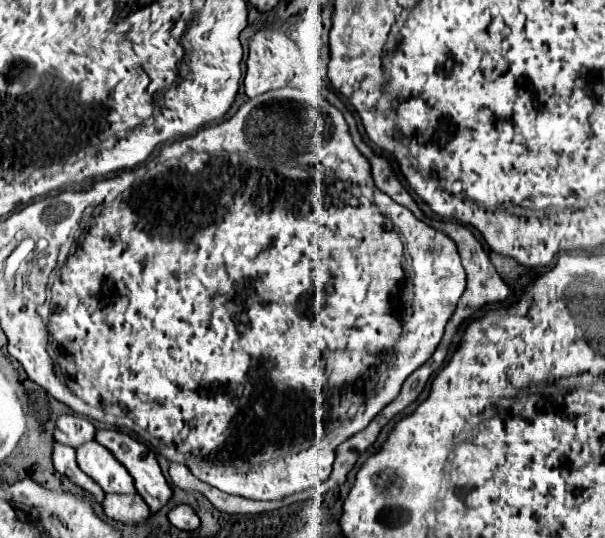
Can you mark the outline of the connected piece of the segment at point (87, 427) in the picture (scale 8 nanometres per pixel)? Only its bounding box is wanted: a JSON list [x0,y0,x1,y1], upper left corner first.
[54,415,96,449]

